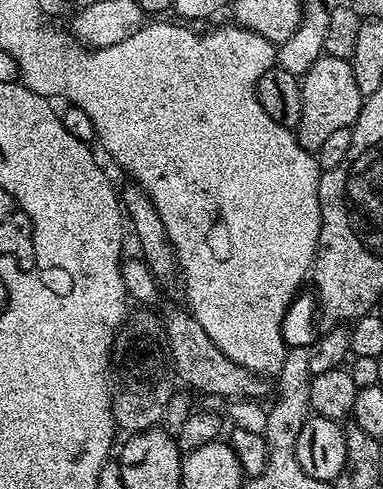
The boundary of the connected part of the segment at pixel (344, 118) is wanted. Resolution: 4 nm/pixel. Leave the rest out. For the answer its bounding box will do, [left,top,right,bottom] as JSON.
[298,54,365,153]

